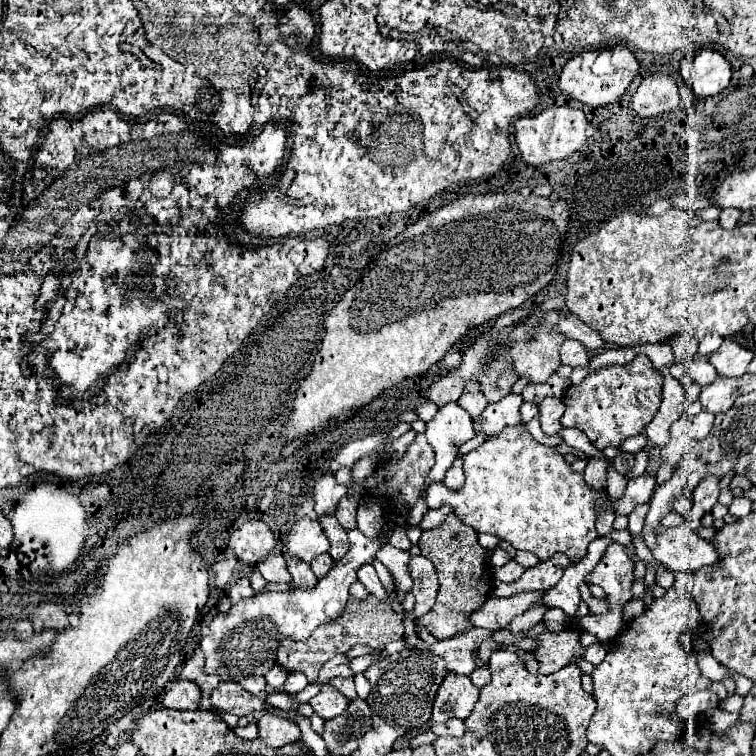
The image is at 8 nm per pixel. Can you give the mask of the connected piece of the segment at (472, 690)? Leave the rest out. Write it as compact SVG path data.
M446 672L446 680L442 680L434 698L430 722L446 722L450 718L464 720L472 712L478 692L480 690L470 682L468 676Z

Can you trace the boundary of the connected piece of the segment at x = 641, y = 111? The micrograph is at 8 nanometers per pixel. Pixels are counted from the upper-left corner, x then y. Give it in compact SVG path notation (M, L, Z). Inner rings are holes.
M652 74L644 78L632 96L632 108L642 118L670 112L678 104L680 104L678 86L666 74Z

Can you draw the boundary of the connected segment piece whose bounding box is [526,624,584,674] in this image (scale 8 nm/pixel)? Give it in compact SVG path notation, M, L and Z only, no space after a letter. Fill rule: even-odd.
M536 624L526 634L528 636L536 636L540 640L540 646L538 646L536 654L538 654L538 664L540 664L540 672L542 674L554 674L562 666L570 664L570 660L574 656L582 656L584 654L584 648L578 642L580 634L574 628L574 624L568 630L560 632L560 634L546 632L546 628L542 624Z

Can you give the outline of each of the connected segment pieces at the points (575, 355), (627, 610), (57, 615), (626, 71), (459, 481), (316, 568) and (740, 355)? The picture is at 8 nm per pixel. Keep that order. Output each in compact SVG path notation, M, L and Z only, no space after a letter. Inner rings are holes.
M566 340L564 346L560 348L560 358L562 364L568 364L572 368L588 368L590 366L590 356L584 344L578 344L578 340Z
M642 598L632 599L626 604L622 613L624 622L629 622L640 616L646 610L646 605Z
M46 604L34 610L32 614L32 624L34 624L34 632L42 632L46 628L54 628L54 630L62 630L68 626L68 614L64 610L60 610L54 604Z
M616 46L612 50L588 50L588 52L582 52L582 54L570 58L564 64L558 86L560 86L562 94L566 94L586 106L600 108L600 106L620 100L620 96L630 86L632 78L638 74L638 68L640 66L638 66L636 56L626 46Z
M458 456L454 460L454 464L448 468L446 472L446 478L444 478L444 484L448 484L448 488L460 488L464 484L464 472L462 472L462 456Z
M320 554L318 558L312 560L310 566L312 566L312 572L316 574L316 578L324 578L324 576L330 572L332 564L334 564L334 560L332 560L328 554Z
M724 338L722 346L714 354L710 354L710 364L716 368L720 376L738 378L746 372L752 358L754 354L744 346L740 346L736 340Z

